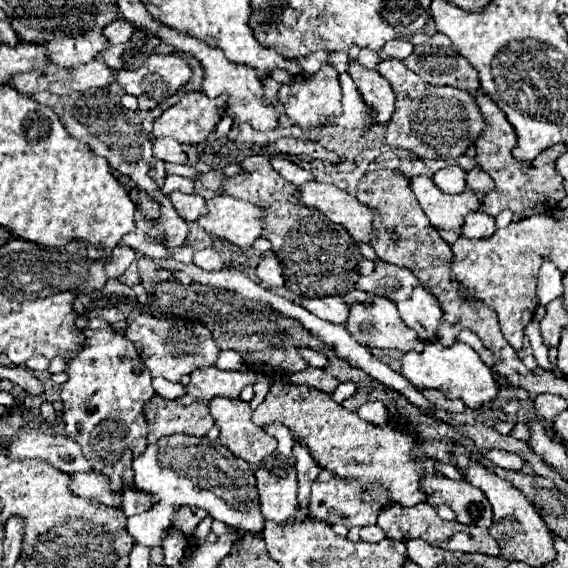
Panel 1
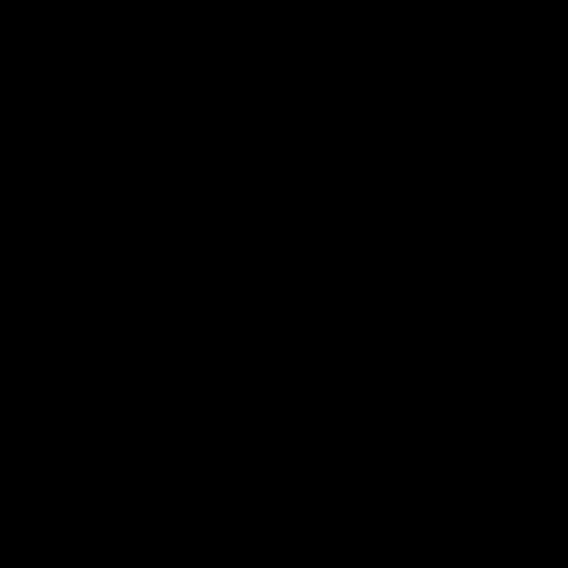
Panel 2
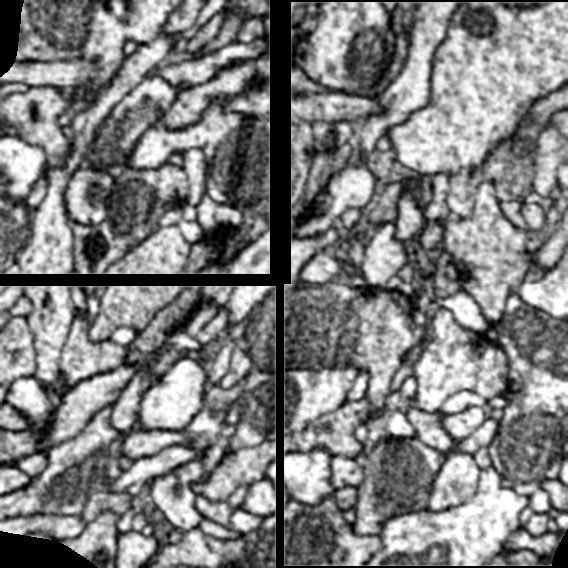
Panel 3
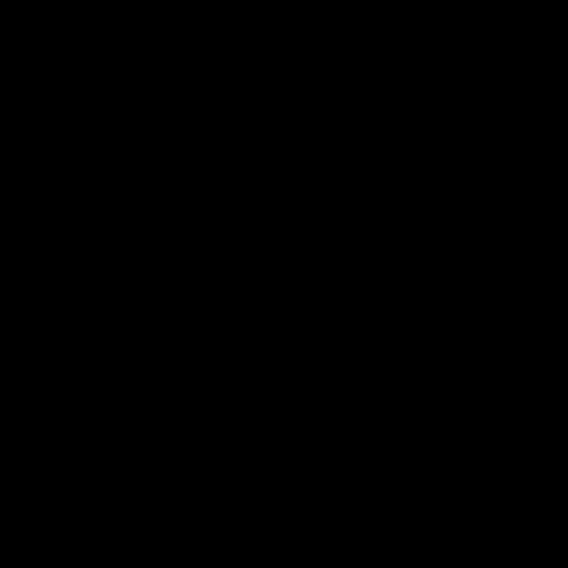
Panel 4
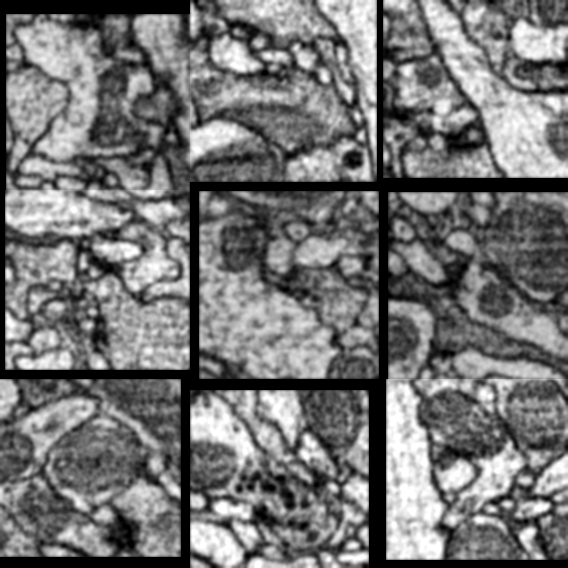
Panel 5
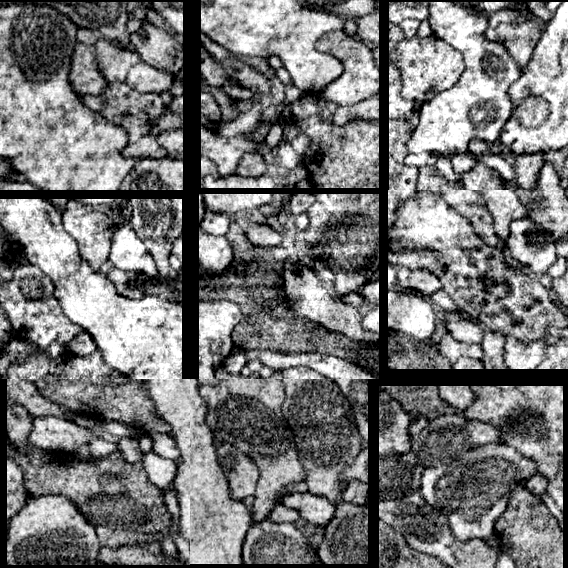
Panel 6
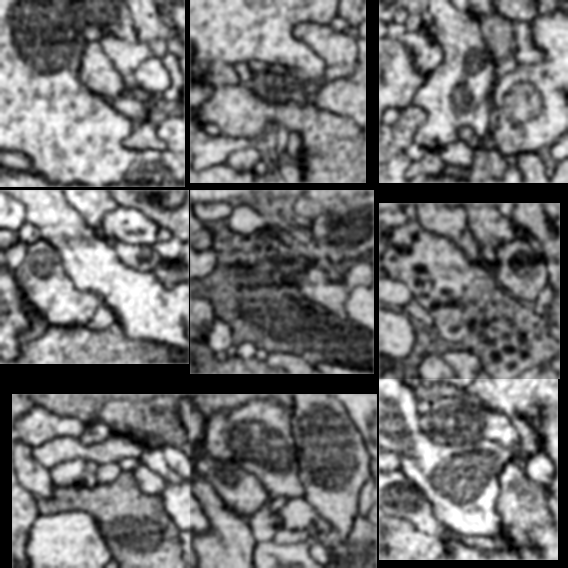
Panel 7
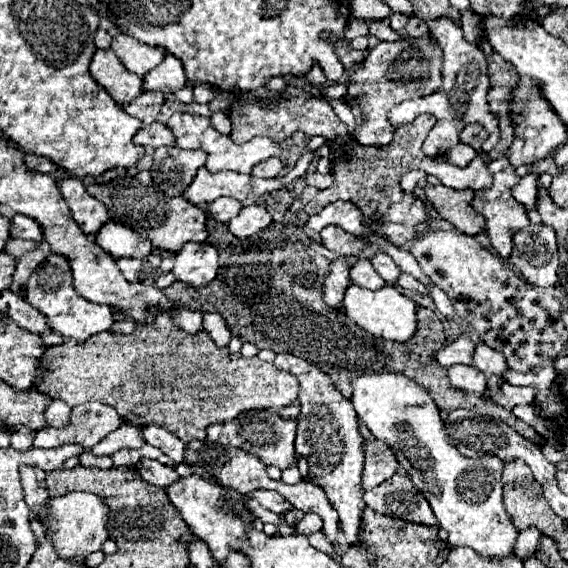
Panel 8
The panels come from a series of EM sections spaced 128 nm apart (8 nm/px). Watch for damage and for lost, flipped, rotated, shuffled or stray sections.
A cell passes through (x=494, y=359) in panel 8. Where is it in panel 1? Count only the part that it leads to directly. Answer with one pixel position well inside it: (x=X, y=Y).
(x=328, y=309)

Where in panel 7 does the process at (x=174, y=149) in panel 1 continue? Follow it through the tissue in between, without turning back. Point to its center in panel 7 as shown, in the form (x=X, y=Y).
(x=245, y=161)

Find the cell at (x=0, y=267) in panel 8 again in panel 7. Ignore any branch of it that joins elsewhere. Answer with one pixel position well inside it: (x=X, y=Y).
(x=15, y=256)

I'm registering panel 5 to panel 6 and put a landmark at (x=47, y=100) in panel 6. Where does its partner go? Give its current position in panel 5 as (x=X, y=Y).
(x=251, y=285)

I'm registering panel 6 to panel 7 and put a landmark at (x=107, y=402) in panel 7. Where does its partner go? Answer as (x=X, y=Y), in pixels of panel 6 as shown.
(x=102, y=383)

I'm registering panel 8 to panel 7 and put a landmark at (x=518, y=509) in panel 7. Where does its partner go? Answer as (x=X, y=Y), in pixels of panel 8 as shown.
(x=529, y=518)

